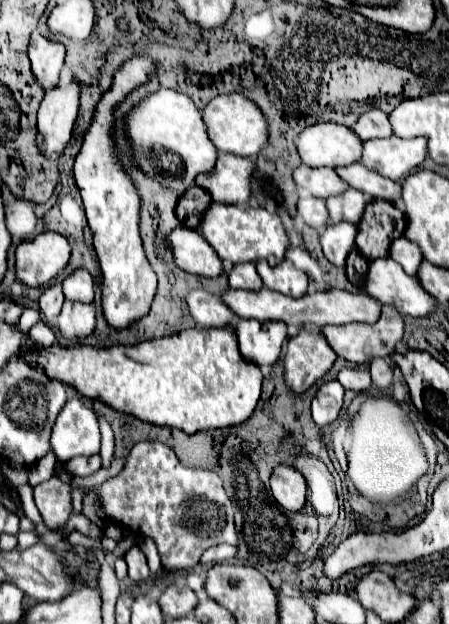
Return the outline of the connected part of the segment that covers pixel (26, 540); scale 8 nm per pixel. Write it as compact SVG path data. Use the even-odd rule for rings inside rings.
M34 530L32 532L18 532L18 548L20 550L24 550L36 542L40 542L40 534L36 534Z

